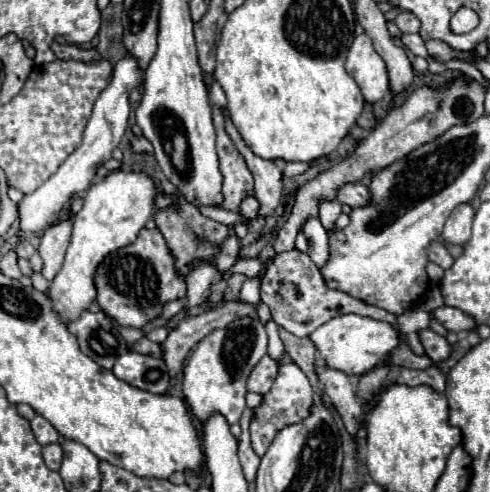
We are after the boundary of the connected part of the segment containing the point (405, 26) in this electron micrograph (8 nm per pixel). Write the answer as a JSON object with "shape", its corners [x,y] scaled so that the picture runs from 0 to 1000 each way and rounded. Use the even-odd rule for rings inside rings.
{"shape":[[[818,24],[810,37],[806,37],[806,49],[814,53],[814,61],[822,69],[851,69],[855,65],[855,41],[847,28],[839,24]]]}

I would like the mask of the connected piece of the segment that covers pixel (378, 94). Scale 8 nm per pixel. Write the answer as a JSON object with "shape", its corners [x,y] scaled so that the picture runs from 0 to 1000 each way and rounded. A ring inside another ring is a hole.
{"shape":[[[737,69],[720,81],[704,138],[733,171],[741,199],[749,207],[769,207],[790,191],[794,183],[790,134],[782,130],[782,118],[765,106],[761,85],[749,69]]]}

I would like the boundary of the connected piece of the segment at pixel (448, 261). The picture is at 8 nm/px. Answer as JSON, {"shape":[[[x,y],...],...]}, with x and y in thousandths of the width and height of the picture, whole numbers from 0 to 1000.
{"shape":[[[892,488],[876,496],[876,512],[871,516],[876,516],[876,528],[888,533],[888,537],[896,537],[900,545],[916,545],[924,537],[924,524],[912,516],[908,500],[900,492],[892,492]]]}

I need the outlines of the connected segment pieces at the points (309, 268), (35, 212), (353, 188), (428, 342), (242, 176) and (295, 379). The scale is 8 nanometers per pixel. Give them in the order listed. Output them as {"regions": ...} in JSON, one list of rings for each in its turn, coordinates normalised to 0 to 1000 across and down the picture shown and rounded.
{"regions":[[[[586,508],[586,512],[561,516],[541,537],[537,553],[541,557],[533,557],[533,614],[545,618],[545,626],[553,630],[557,654],[602,683],[631,683],[643,667],[651,667],[667,650],[696,638],[712,638],[712,634],[733,642],[753,642],[765,650],[786,650],[810,663],[806,638],[778,630],[769,622],[753,622],[737,610],[724,610],[720,602],[708,602],[704,593],[676,593],[676,585],[659,577],[659,561],[651,545],[635,533],[627,516],[610,508]]],[[[255,114],[235,130],[222,175],[206,187],[206,195],[198,199],[190,215],[190,232],[169,268],[165,297],[120,337],[120,346],[92,374],[84,374],[71,390],[47,398],[47,407],[35,415],[43,472],[51,476],[88,472],[92,463],[116,451],[120,431],[141,419],[153,394],[165,394],[186,378],[198,354],[198,341],[227,321],[227,309],[243,297],[247,280],[255,276],[259,240],[263,240],[263,187],[292,171],[292,154],[296,154],[296,142],[284,138],[284,130],[276,130],[276,114]]],[[[704,374],[692,382],[688,407],[696,415],[712,415],[716,423],[757,415],[757,386],[745,374]]],[[[867,667],[863,675],[855,675],[855,687],[859,687],[859,699],[871,715],[871,724],[884,732],[884,736],[900,736],[916,724],[920,715],[920,703],[912,699],[912,691],[896,679],[888,679],[880,667]]],[[[435,215],[435,248],[439,248],[439,264],[443,264],[443,313],[447,313],[447,341],[455,354],[455,415],[451,423],[459,427],[484,427],[492,402],[500,398],[500,390],[516,386],[516,358],[500,337],[496,317],[484,309],[484,301],[476,297],[471,280],[463,276],[455,252],[459,240],[447,224],[447,215]]],[[[590,736],[590,740],[573,740],[565,768],[557,776],[557,789],[537,805],[537,821],[529,829],[520,829],[516,850],[512,850],[512,902],[524,927],[537,927],[541,915],[549,911],[549,902],[557,898],[561,882],[586,866],[586,862],[602,862],[614,858],[618,850],[631,846],[631,829],[639,821],[643,805],[639,805],[639,789],[627,772],[627,764],[618,760],[618,752]]]]}

